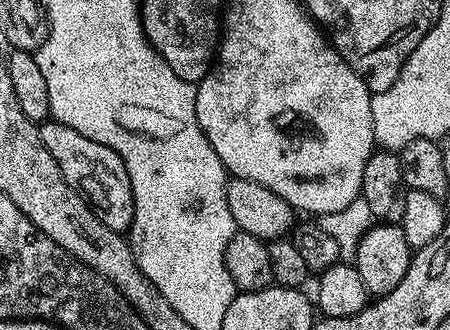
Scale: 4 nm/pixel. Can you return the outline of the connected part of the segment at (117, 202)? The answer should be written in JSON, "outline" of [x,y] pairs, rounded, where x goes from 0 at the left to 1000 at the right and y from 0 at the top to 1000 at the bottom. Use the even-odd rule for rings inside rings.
{"outline":[[[122,361],[98,367],[89,394],[104,467],[122,479],[147,552],[160,558],[198,615],[211,661],[220,661],[229,685],[247,685],[247,697],[276,706],[296,673],[296,588],[291,539],[278,521],[273,479],[247,455],[247,442],[229,442],[229,430],[202,430],[202,418],[184,418],[176,394],[158,394],[158,382]]]}

